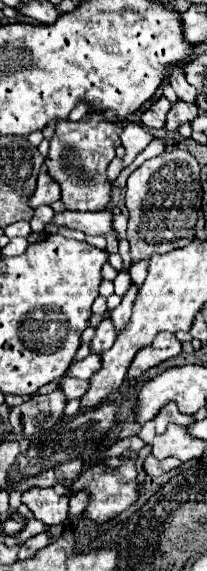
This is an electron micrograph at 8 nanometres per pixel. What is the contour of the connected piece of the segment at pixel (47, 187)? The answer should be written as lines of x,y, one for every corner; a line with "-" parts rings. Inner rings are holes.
42,168
40,176
38,176
38,186
36,186
36,192
34,196
30,198
30,206
36,208
40,204
52,204
60,200
60,188
58,188
58,182
54,182
54,178
46,172
46,168

